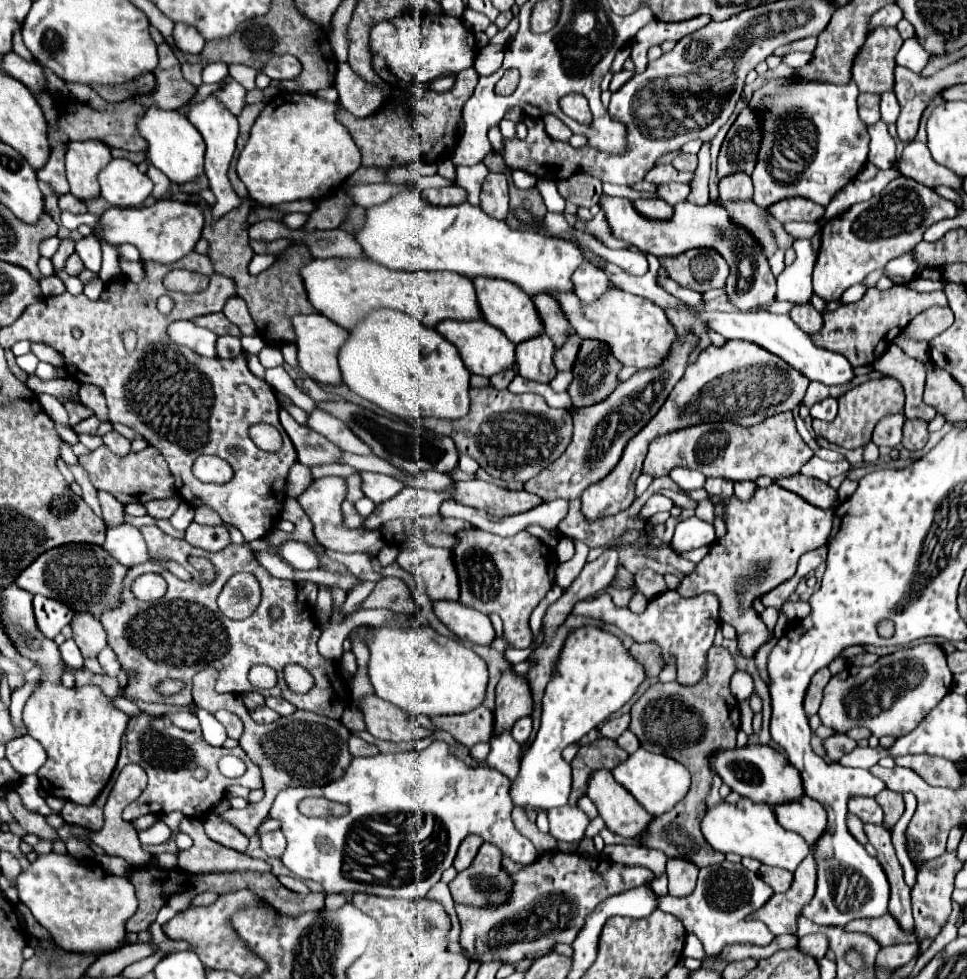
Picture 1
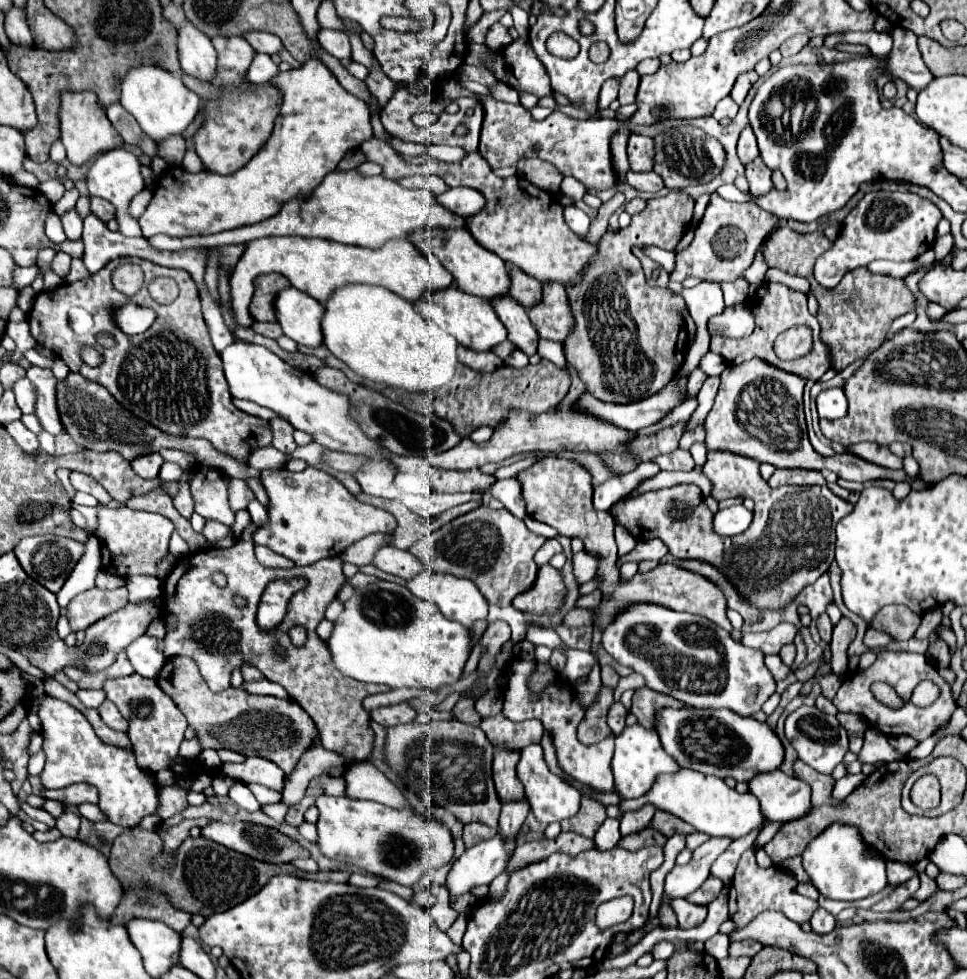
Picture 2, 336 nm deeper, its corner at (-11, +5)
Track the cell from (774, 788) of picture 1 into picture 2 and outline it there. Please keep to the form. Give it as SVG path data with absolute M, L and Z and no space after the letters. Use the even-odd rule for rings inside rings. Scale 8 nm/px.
M665 708L657 714L657 734L661 738L661 744L669 756L675 758L675 762L681 768L697 770L701 774L711 774L717 778L735 778L737 782L753 780L753 776L763 772L779 770L785 758L785 748L777 734L765 724L755 718L743 718L731 710L701 710L701 708Z

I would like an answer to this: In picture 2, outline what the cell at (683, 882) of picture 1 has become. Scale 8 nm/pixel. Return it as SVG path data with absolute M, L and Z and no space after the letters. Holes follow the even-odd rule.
M677 898L671 902L673 910L677 912L677 920L679 920L679 928L693 928L697 924L701 924L707 916L707 906L699 906L699 904L691 904L685 898Z

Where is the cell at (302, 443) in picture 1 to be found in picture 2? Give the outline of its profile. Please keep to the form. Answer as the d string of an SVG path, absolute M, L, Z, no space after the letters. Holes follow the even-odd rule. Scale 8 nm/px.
M275 418L269 424L273 430L273 446L285 454L291 454L297 448L297 444L293 440L295 428L291 424L287 424L287 420L281 420L281 418Z

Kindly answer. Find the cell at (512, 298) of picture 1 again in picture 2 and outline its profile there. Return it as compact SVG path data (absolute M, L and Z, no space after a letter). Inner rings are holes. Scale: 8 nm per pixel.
M417 230L417 232L413 232L413 236L409 236L409 240L419 250L423 250L423 254L435 256L453 274L455 286L459 290L479 296L479 298L485 298L489 302L509 294L511 276L509 276L507 264L497 254L483 248L471 236L469 230Z

